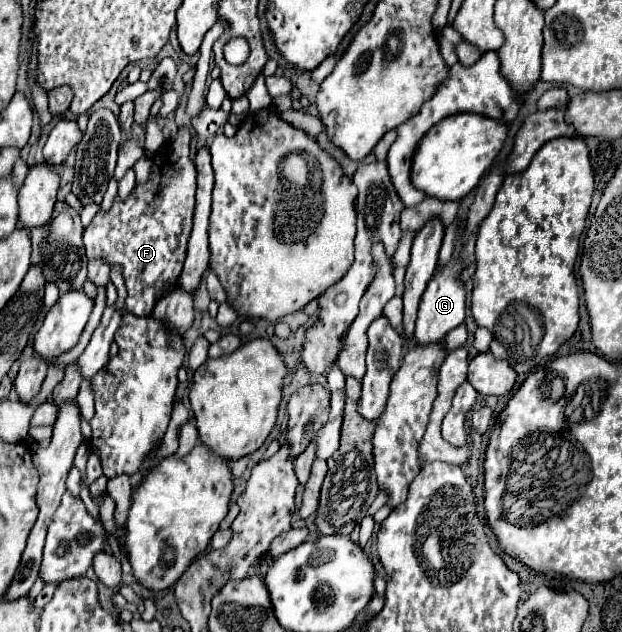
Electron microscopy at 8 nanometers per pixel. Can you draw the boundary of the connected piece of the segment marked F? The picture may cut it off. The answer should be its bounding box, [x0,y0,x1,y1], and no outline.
[83,127,195,317]

